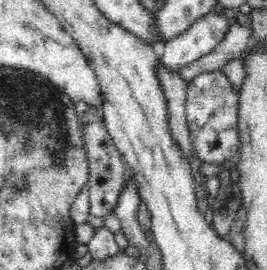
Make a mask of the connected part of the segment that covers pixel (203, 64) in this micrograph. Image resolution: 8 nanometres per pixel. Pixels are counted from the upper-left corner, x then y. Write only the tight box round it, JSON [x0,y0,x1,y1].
[179,21,251,81]

